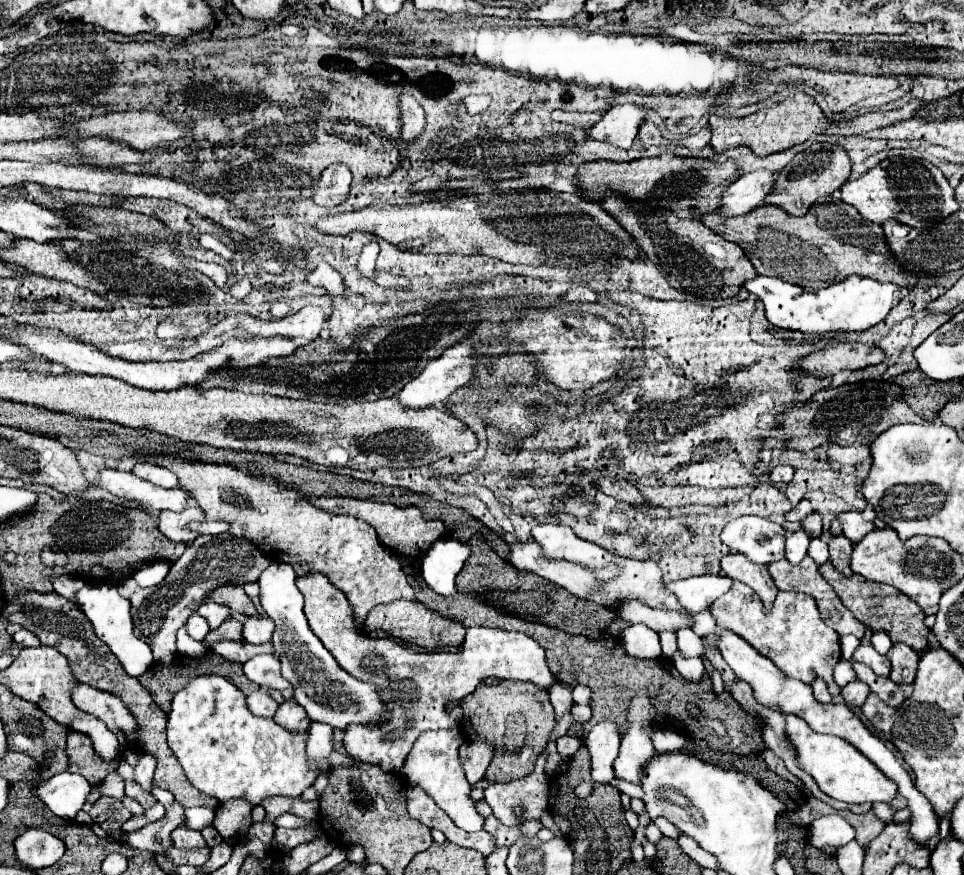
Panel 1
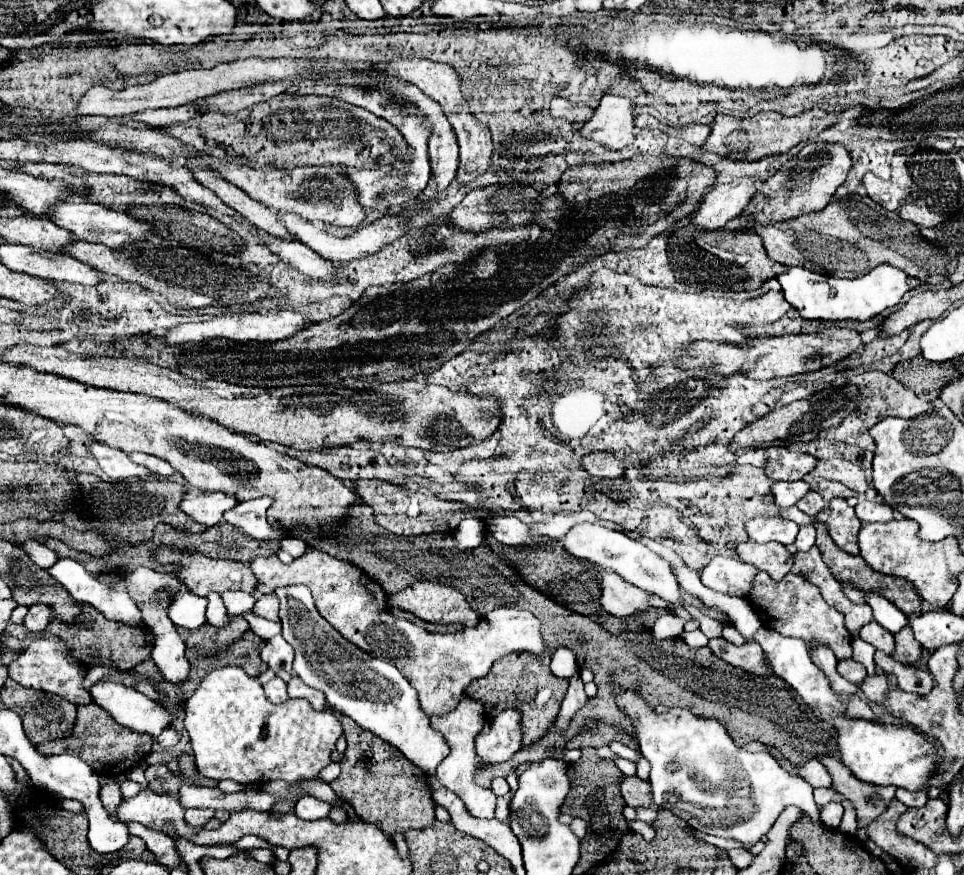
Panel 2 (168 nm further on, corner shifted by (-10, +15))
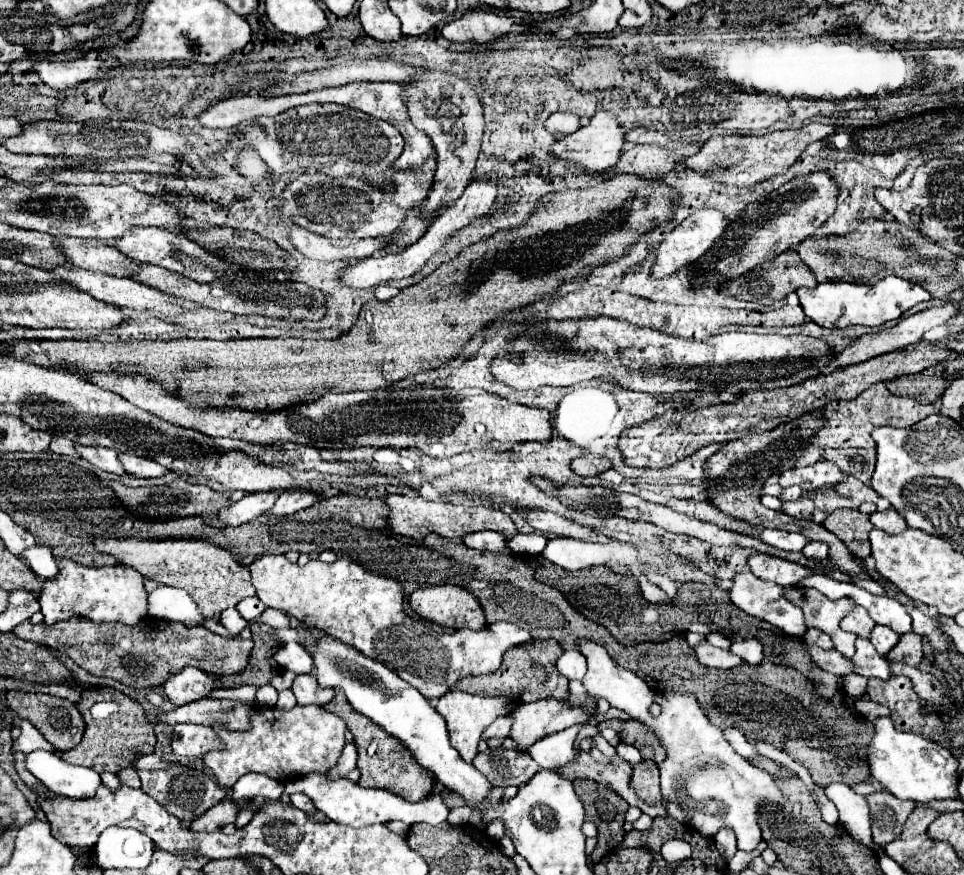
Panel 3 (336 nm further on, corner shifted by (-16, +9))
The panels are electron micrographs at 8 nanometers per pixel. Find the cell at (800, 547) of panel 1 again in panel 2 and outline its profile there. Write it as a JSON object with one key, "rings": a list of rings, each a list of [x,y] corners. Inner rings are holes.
{"rings":[[[808,524],[808,526],[800,526],[800,532],[798,532],[798,538],[796,538],[796,548],[798,550],[810,550],[812,546],[814,546],[814,542],[816,542],[816,530],[814,530],[814,526],[812,524]]]}

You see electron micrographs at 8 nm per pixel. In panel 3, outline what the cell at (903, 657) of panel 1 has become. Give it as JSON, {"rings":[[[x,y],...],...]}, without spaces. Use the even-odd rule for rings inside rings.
{"rings":[[[914,632],[902,634],[898,646],[886,654],[890,662],[904,662],[908,666],[918,666],[922,662],[922,656],[922,638]]]}

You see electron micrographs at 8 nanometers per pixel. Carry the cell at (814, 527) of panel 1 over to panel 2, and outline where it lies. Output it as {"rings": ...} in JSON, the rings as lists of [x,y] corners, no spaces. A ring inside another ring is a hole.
{"rings":[[[808,492],[802,500],[798,500],[798,504],[796,504],[802,512],[806,512],[808,516],[816,516],[824,506],[826,506],[826,502],[822,500],[822,496],[818,494],[818,492]]]}

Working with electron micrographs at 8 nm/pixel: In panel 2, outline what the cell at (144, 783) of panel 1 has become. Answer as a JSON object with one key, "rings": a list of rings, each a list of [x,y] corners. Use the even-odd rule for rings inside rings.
{"rings":[[[168,726],[168,728],[164,728],[162,730],[162,734],[156,738],[158,740],[158,746],[160,748],[164,748],[164,750],[170,750],[170,748],[174,748],[178,742],[180,742],[180,734],[178,734],[178,730],[174,728],[174,726]]]}

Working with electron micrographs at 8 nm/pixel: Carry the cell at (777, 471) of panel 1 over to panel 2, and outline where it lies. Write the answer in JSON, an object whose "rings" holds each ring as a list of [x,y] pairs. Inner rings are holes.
{"rings":[[[768,448],[764,472],[772,480],[802,480],[816,468],[816,462],[810,454],[798,454],[788,448]]]}

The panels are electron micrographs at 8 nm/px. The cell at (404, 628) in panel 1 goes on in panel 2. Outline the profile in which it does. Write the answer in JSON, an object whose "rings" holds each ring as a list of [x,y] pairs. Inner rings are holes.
{"rings":[[[414,582],[402,592],[388,596],[388,606],[402,608],[434,624],[476,626],[480,620],[458,590],[438,582]]]}

